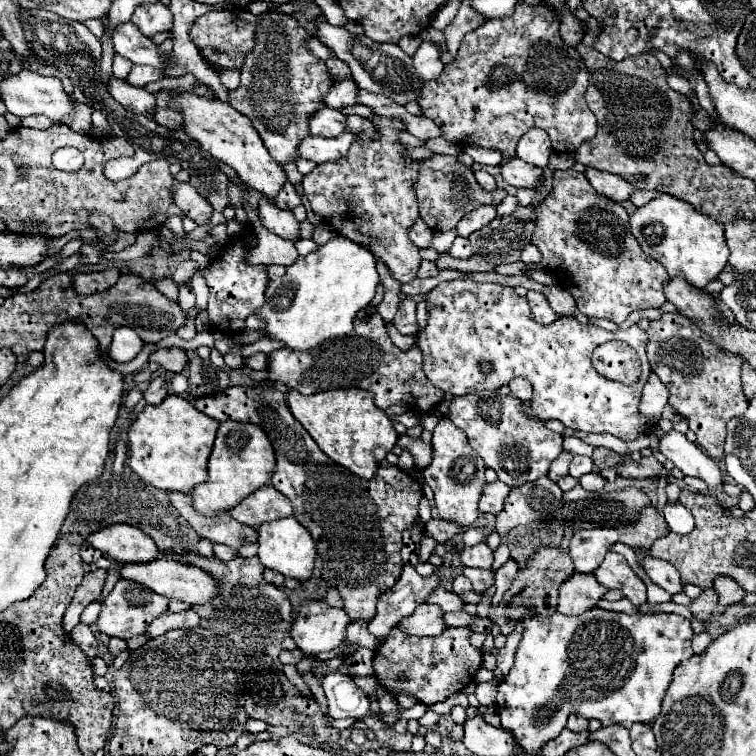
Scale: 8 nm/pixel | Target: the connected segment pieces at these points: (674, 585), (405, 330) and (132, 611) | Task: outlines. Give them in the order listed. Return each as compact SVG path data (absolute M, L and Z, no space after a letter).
M642 549L642 557L640 557L640 567L646 571L646 575L650 577L652 583L660 585L664 591L668 591L670 595L674 593L680 593L682 591L682 583L680 583L680 573L668 563L668 561L662 561L662 559L656 559L652 557L648 551Z
M404 299L396 311L394 325L402 335L416 335L418 333L418 323L416 323L416 303L412 299Z
M120 579L114 589L110 591L110 595L102 601L102 611L100 617L96 621L98 631L106 633L110 637L120 637L120 639L130 639L136 635L146 633L148 625L152 619L156 619L160 613L164 613L168 609L168 599L134 583L134 581L124 581Z

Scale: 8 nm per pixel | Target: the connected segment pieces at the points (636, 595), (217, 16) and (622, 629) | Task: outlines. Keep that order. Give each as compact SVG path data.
M606 553L602 565L594 571L594 577L608 589L620 589L624 597L628 597L634 605L642 605L646 601L644 581L630 569L626 559L618 553Z
M212 9L196 19L190 29L190 37L200 49L202 57L214 65L216 69L222 67L236 67L240 69L244 55L254 47L254 29L258 21L248 9Z
M594 607L578 617L560 613L550 617L526 617L524 637L518 645L514 667L498 685L498 713L502 717L502 727L510 729L528 753L536 753L566 727L570 713L594 717L604 727L618 723L630 729L636 721L648 723L660 713L660 701L670 687L676 665L694 655L690 641L690 621L674 613L626 615Z

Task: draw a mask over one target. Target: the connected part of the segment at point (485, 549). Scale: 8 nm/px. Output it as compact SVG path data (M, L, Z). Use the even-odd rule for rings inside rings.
M486 543L466 547L462 551L462 565L466 567L476 567L476 569L492 569L494 563L494 553Z

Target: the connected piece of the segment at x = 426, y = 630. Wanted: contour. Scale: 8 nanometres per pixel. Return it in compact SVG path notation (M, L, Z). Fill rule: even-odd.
M418 605L418 609L414 611L414 615L402 619L398 623L398 627L406 633L412 635L442 635L446 631L446 623L444 623L444 611L438 609L438 605Z

